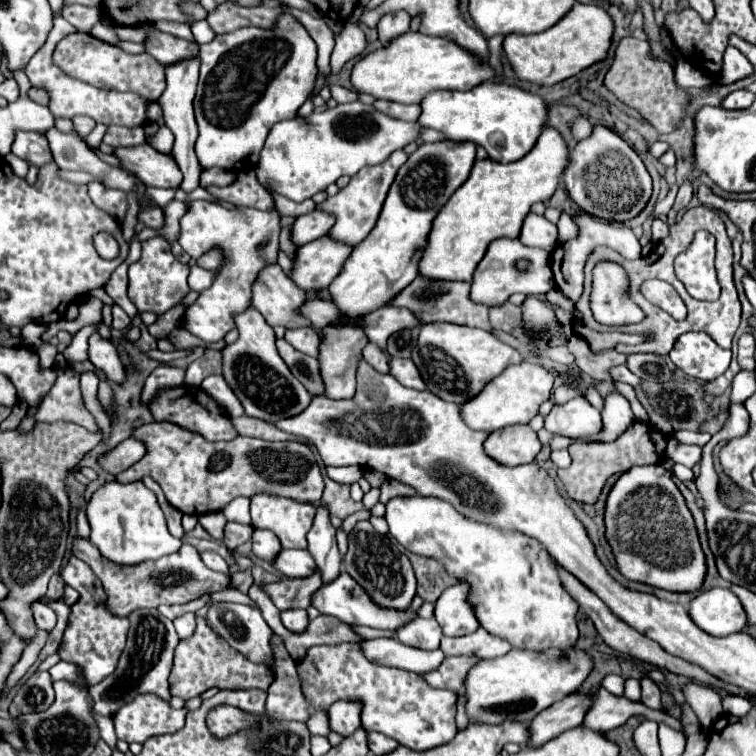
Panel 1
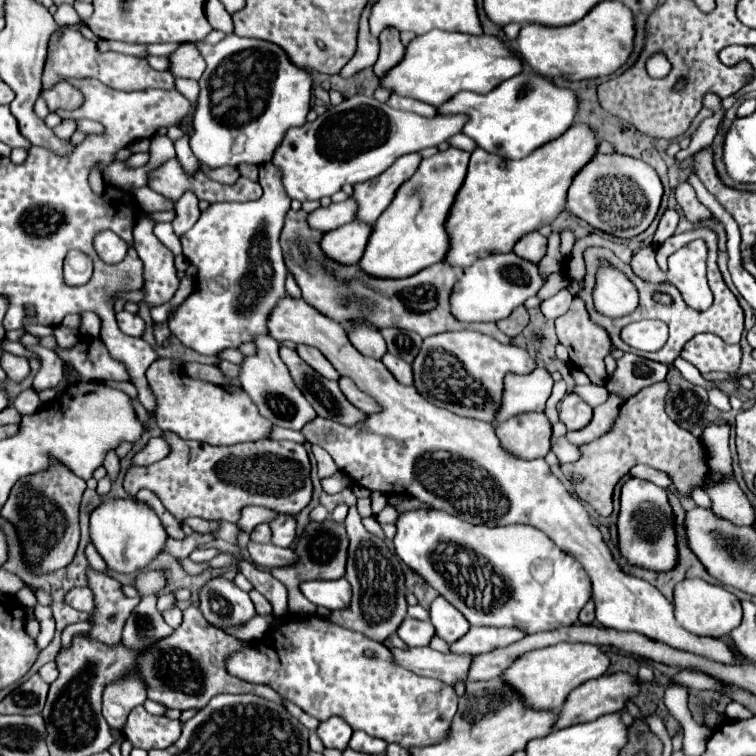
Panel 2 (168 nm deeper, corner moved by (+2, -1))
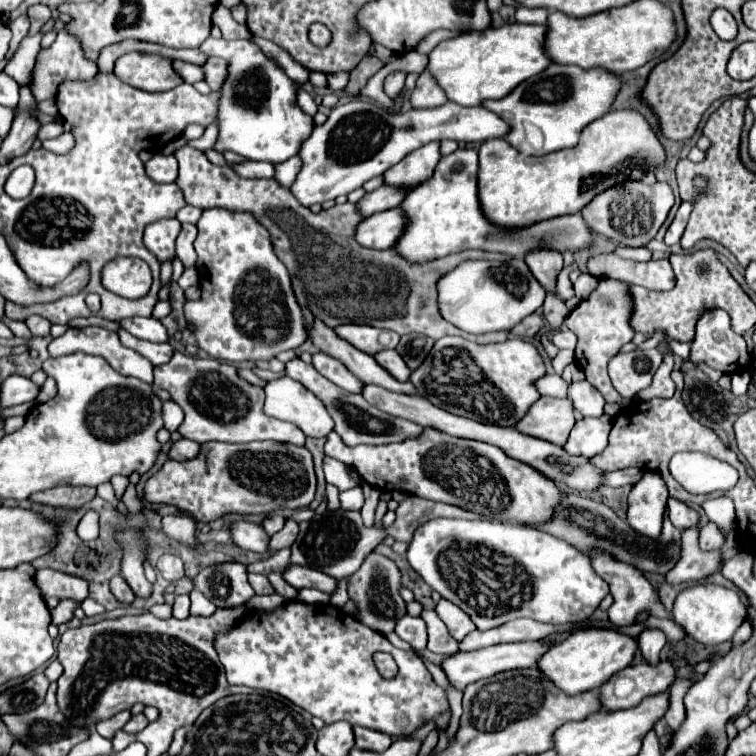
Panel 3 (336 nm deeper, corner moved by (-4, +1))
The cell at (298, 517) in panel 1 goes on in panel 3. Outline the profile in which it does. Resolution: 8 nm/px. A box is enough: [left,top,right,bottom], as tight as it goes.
[270,520,298,552]

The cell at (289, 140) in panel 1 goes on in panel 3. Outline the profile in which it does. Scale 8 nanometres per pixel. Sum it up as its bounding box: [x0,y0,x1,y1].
[290,100,508,206]

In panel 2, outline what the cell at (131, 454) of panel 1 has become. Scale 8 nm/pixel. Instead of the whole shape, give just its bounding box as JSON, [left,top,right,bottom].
[132,438,170,466]

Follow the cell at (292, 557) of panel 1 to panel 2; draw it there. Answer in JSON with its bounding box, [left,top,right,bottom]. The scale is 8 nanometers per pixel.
[246,542,296,568]

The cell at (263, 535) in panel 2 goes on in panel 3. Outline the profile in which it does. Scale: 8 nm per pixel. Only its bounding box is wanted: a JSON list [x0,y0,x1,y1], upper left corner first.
[262,514,286,536]

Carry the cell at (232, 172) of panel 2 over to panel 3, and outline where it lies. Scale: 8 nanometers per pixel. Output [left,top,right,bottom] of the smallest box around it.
[232,160,274,178]

